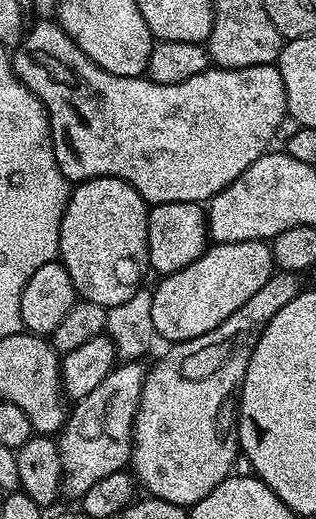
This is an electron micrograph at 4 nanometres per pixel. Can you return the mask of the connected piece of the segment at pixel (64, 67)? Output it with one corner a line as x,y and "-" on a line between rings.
55,19
40,20
36,24
36,49
32,52
32,72
19,73
22,81
35,96
44,104
48,112
48,122
52,125
52,144
58,166
62,174
70,182
92,180
96,176
116,176
125,180
132,188
140,192
141,198
149,205
165,204
166,202
190,202
200,204
211,201
230,182
234,182
244,171
254,163
259,156
264,155
273,147
272,140
277,139
279,126
284,116
288,115
286,90
282,82
282,74
276,64
255,64
249,68
217,68
209,66
202,74
194,74
194,78
186,78
186,82
177,84
159,84
144,76
119,76
102,70
62,30

